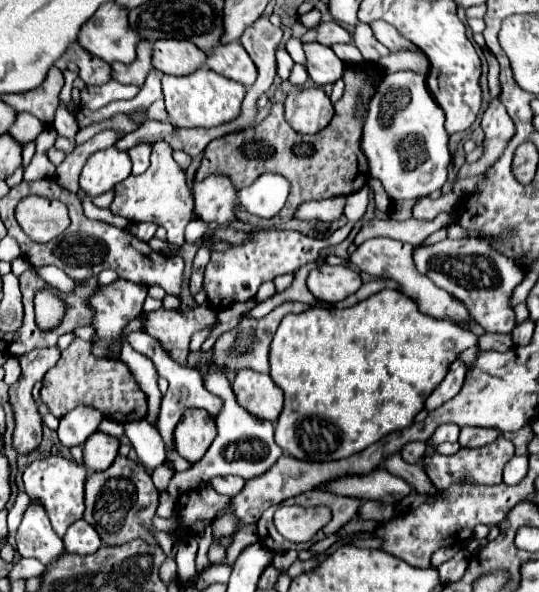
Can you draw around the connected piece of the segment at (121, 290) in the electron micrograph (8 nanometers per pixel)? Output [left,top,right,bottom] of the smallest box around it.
[91,279,147,357]

